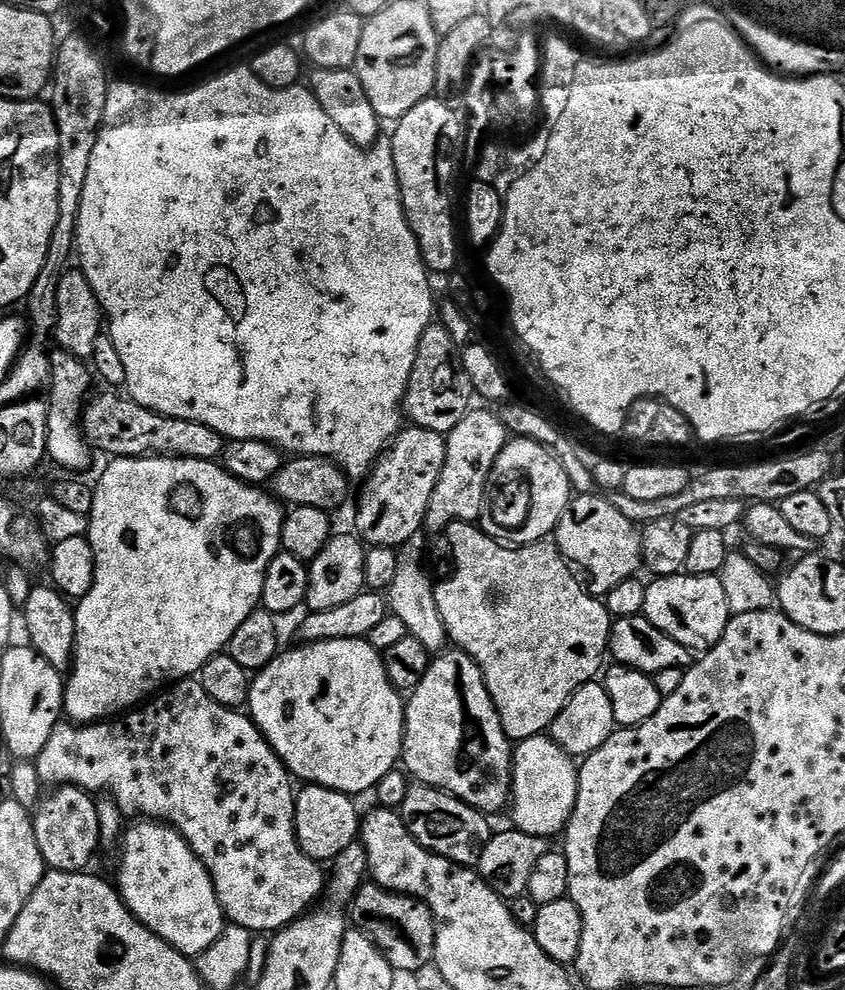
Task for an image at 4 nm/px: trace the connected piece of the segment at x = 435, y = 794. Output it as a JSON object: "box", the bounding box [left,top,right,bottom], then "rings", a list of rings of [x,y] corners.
{"box":[398,783,494,865],"rings":[[[413,783],[406,794],[406,802],[402,802],[398,811],[406,830],[410,830],[423,848],[455,864],[479,865],[482,850],[486,850],[494,835],[494,828],[488,825],[489,817],[485,813],[474,810],[474,806],[454,798],[449,792],[425,784]]]}

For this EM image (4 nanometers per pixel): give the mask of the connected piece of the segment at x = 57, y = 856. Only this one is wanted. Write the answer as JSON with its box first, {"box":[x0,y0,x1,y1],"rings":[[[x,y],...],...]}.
{"box":[32,786,101,872],"rings":[[[71,786],[57,787],[41,799],[40,807],[35,809],[32,817],[32,825],[34,838],[38,838],[38,850],[42,850],[44,863],[51,871],[83,872],[93,867],[92,859],[101,851],[96,802],[93,793]]]}

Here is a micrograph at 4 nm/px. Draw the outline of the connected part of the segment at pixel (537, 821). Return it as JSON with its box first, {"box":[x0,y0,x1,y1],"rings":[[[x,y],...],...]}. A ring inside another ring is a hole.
{"box":[511,734,579,837],"rings":[[[541,734],[519,741],[512,753],[511,827],[531,836],[559,837],[574,814],[579,781],[577,761],[563,752],[551,735]]]}

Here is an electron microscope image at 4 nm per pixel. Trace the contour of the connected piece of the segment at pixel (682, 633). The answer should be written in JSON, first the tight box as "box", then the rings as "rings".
{"box":[642,575,732,650],"rings":[[[719,575],[715,576],[662,576],[653,579],[646,590],[646,606],[642,615],[662,634],[674,638],[689,650],[707,650],[722,638],[732,616],[726,602],[726,590],[722,590]]]}

